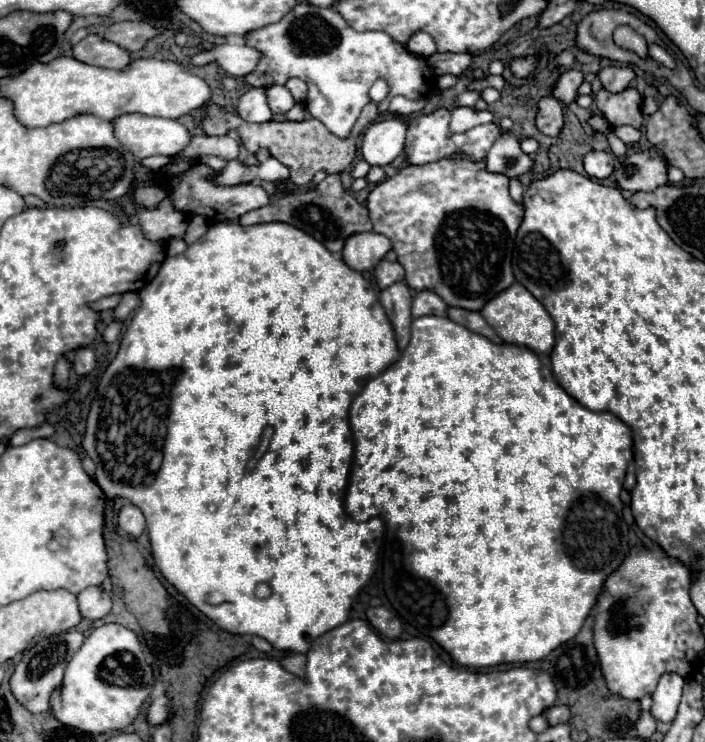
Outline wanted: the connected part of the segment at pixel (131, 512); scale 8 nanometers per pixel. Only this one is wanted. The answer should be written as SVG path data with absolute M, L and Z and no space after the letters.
M124 504L124 508L118 514L118 528L124 530L130 538L138 538L146 530L144 514L136 506Z

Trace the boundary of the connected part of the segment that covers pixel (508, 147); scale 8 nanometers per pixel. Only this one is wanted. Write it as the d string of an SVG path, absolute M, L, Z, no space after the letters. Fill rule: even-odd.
M502 134L486 154L486 168L490 172L506 174L508 178L518 178L528 172L532 166L532 158L520 150L518 138L510 134Z

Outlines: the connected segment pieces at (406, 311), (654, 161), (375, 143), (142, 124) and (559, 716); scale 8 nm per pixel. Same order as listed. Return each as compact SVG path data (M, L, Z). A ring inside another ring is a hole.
M396 282L388 286L386 290L380 292L380 304L384 306L396 334L398 348L404 350L410 340L410 324L412 324L412 314L410 314L410 304L412 304L412 294L406 282Z
M656 148L634 152L622 160L616 180L624 190L652 192L668 182L668 164Z
M400 118L374 122L362 134L360 152L370 166L386 166L404 152L408 124Z
M122 114L114 124L114 136L134 154L136 160L146 156L164 154L176 156L188 146L190 134L178 120L144 116L144 114Z
M552 706L552 708L546 710L546 718L548 718L548 724L550 724L550 726L568 722L570 716L572 716L572 712L570 712L568 706Z

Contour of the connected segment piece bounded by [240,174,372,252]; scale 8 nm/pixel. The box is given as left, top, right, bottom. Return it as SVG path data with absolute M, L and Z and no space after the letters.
M338 174L326 176L320 182L320 186L312 192L286 194L284 198L280 198L276 202L270 202L264 208L252 210L252 212L248 212L240 218L242 226L252 226L252 224L260 224L260 222L286 222L286 224L292 224L292 226L308 232L316 240L320 240L330 252L340 252L342 246L344 246L344 240L348 236L356 234L356 232L372 230L368 210L362 204L358 204L348 190L344 190L340 186L340 176Z

